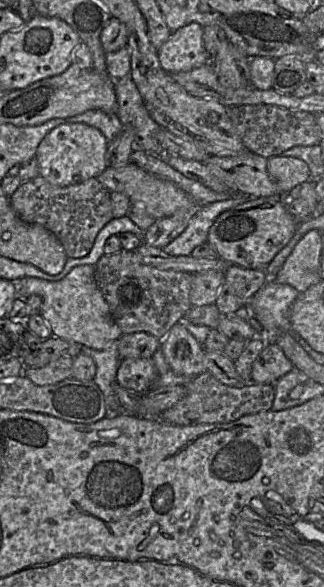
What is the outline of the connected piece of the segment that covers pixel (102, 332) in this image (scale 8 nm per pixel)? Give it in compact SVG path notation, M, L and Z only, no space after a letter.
M87 264L74 267L59 281L24 277L16 281L18 297L25 301L33 294L42 298L41 316L49 325L52 336L101 350L123 334L111 315L109 305L98 288L94 275L95 265Z

